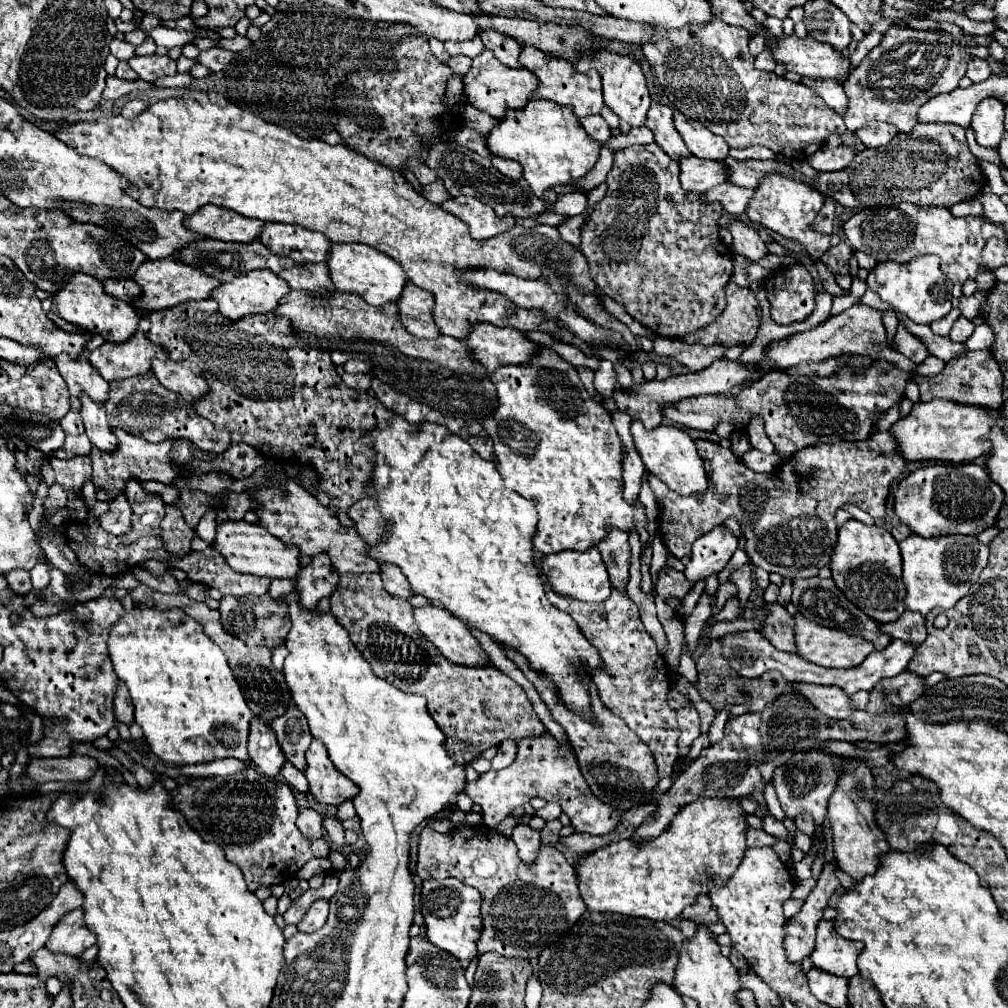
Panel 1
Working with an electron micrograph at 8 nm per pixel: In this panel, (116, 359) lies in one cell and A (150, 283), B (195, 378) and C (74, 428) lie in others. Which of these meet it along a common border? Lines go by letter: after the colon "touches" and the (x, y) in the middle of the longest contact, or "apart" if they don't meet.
A: apart
B: touches (158, 359)
C: apart

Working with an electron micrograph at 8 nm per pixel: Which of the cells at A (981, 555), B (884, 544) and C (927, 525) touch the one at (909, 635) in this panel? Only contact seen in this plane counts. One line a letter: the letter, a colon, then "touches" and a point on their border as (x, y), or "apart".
A: touches (916, 611)
B: touches (894, 620)
C: apart

